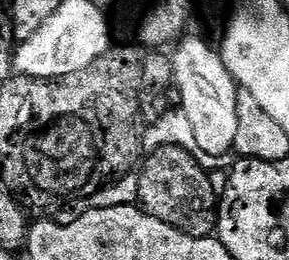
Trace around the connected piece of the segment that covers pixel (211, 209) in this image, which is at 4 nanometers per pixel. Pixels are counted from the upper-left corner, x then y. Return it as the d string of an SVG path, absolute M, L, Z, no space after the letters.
M166 144L140 163L138 173L138 198L140 209L171 224L179 232L192 238L208 238L217 229L219 194L213 191L210 171L197 162L194 153L181 146Z

